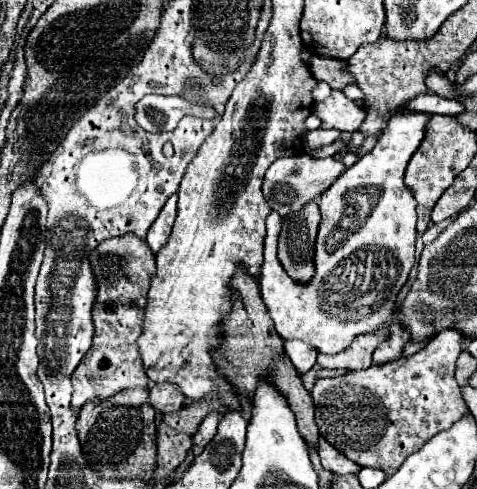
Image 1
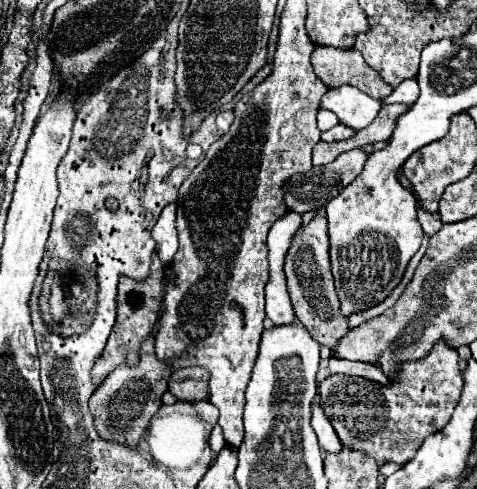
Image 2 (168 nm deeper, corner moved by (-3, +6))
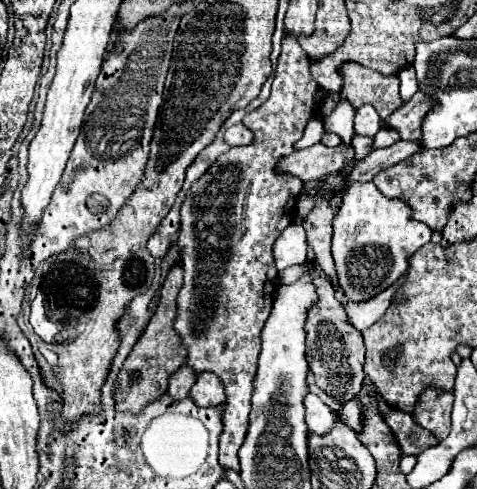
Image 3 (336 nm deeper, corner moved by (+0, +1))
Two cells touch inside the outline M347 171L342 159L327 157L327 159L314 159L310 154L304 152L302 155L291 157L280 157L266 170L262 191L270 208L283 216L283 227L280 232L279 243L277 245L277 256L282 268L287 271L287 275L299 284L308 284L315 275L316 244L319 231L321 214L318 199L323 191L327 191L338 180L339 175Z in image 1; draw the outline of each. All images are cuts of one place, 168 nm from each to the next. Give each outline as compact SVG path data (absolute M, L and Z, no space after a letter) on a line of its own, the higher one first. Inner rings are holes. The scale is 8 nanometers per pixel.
M307 152L302 155L280 157L266 170L262 191L270 208L280 216L287 216L300 211L307 203L318 200L323 191L333 186L334 181L338 180L343 171L347 171L346 165L342 159L334 157L314 159Z
M318 200L307 203L300 211L283 216L277 256L287 275L299 284L308 284L315 275L316 244L321 214Z

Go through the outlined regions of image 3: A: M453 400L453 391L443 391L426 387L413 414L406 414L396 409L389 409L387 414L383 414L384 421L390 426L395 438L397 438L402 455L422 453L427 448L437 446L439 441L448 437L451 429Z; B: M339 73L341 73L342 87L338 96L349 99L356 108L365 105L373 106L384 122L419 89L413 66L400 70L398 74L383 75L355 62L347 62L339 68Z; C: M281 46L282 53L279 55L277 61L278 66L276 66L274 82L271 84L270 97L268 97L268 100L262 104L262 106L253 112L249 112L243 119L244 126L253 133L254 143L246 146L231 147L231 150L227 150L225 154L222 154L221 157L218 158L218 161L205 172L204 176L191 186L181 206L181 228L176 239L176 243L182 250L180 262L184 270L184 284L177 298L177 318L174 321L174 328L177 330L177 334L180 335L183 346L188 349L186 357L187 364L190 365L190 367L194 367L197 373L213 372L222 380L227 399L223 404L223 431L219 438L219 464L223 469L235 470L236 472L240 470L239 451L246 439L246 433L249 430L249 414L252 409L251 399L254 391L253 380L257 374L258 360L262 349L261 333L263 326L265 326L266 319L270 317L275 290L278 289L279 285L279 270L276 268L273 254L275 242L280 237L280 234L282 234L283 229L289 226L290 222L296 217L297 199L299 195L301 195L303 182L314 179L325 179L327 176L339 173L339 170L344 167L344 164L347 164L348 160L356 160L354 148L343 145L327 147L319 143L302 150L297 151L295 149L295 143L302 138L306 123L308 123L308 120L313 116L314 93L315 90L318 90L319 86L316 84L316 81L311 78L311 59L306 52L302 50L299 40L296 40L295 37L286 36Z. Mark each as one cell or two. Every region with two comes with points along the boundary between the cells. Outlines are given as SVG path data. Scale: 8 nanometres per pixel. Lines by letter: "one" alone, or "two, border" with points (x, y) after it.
A: two, border (411, 414), (412, 418), (431, 432), (438, 441)
B: two, border (397, 74), (399, 93), (403, 101)
C: two, border (296, 151), (285, 155), (274, 167), (279, 172), (295, 176), (302, 183)

